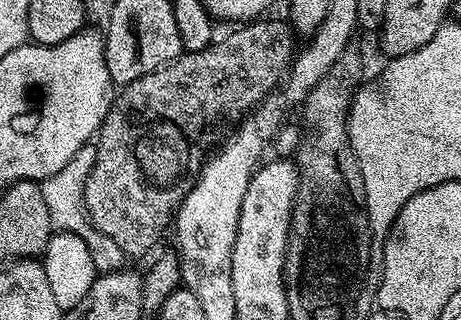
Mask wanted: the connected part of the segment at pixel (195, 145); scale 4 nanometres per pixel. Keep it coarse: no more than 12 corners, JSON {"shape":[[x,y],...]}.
{"shape":[[263,16],[118,91],[87,218],[128,259],[168,233],[224,114],[297,53]]}

